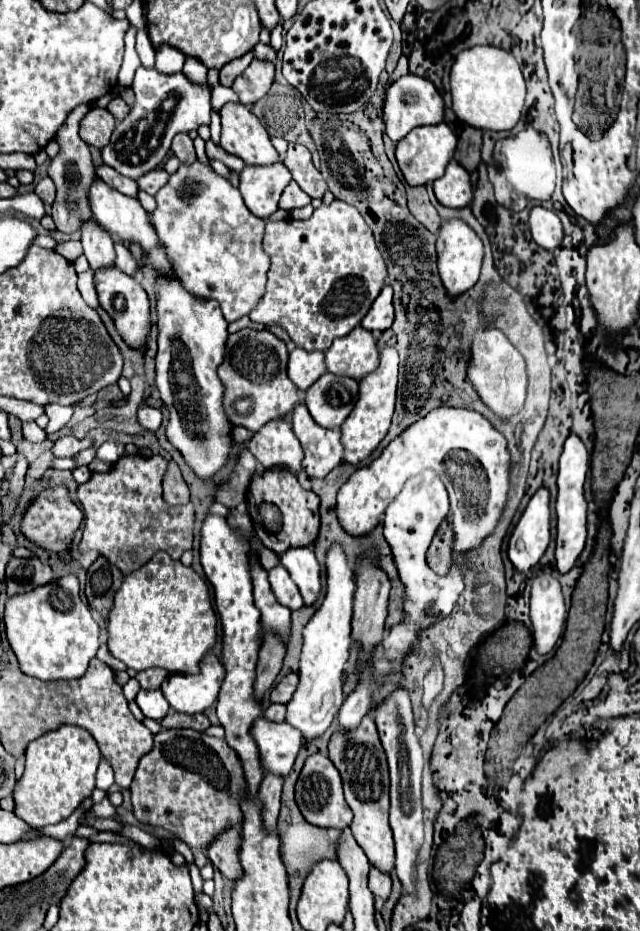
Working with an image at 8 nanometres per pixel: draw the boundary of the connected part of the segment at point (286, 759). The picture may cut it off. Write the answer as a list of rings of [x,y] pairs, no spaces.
[[[266,718],[254,720],[250,734],[260,750],[262,770],[286,778],[292,770],[298,750],[302,748],[302,734],[288,726],[288,722],[276,724],[268,722]]]

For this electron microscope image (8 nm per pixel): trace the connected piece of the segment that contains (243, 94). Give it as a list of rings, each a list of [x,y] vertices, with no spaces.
[[[254,58],[252,64],[234,80],[232,90],[238,94],[240,102],[252,106],[258,102],[274,82],[274,64],[268,60]]]

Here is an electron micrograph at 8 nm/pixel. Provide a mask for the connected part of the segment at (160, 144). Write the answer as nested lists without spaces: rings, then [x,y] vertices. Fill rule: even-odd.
[[[138,68],[132,90],[136,94],[134,108],[130,110],[128,118],[116,124],[110,144],[102,148],[102,160],[122,176],[136,180],[164,162],[174,134],[180,130],[196,130],[200,124],[210,124],[212,94],[208,84],[196,84],[188,80],[184,72],[162,74],[156,68]]]

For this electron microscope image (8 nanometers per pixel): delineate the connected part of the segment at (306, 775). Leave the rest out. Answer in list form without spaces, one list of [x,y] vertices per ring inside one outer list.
[[[312,754],[306,760],[306,764],[302,768],[302,774],[296,782],[296,804],[302,812],[302,816],[310,824],[316,824],[316,826],[322,826],[322,828],[344,830],[352,822],[352,810],[348,808],[348,804],[344,800],[340,774],[334,768],[334,764],[330,762],[330,758],[324,756],[324,754]]]

